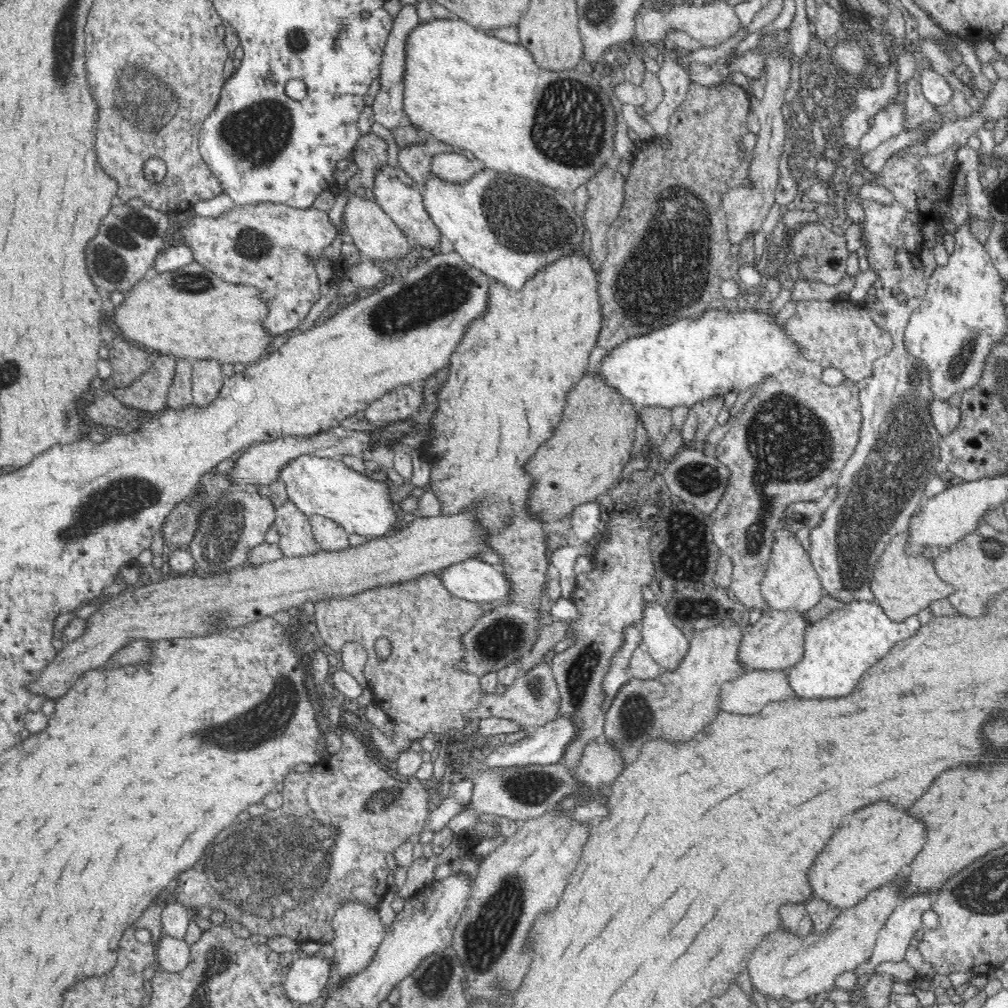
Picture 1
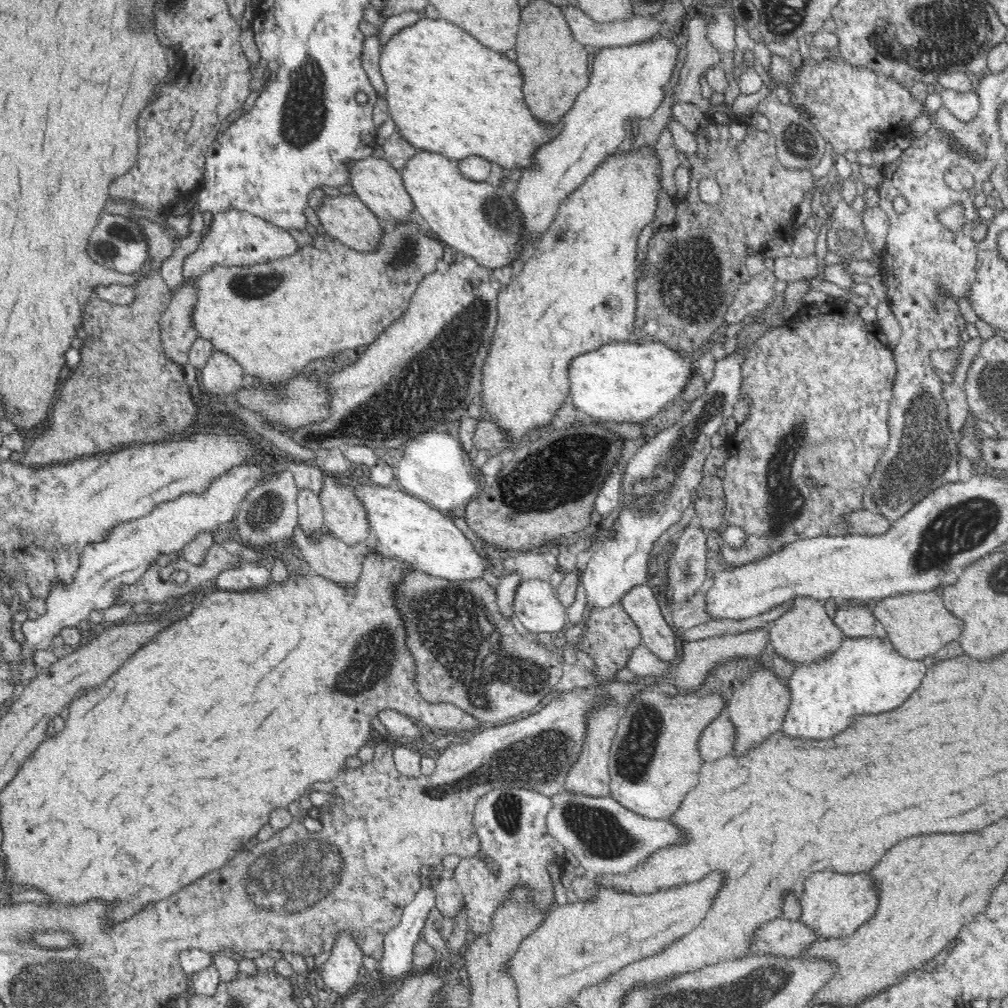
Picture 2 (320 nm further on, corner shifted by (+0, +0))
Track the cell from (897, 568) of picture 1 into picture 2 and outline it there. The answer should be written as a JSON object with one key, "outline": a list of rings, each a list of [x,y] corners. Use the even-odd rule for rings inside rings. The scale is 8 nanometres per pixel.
{"outline":[[[939,590],[902,593],[898,596],[882,598],[877,603],[878,605],[871,609],[873,615],[884,626],[893,647],[904,655],[904,658],[924,660],[928,656],[934,656],[938,650],[942,650],[946,644],[954,642],[960,636],[960,622],[956,616],[948,611],[948,608],[944,607]]]}

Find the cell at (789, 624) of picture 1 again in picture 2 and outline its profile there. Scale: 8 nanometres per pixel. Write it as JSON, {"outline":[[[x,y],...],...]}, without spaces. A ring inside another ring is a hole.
{"outline":[[[769,661],[764,663],[764,667],[760,666],[752,672],[741,687],[731,694],[724,713],[735,726],[736,754],[744,754],[752,746],[764,742],[774,732],[778,732],[790,703],[790,691],[786,680],[775,675]]]}

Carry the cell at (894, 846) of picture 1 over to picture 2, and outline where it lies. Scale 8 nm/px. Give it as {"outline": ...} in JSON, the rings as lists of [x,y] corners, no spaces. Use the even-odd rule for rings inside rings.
{"outline":[[[816,872],[804,882],[800,897],[802,924],[809,926],[819,941],[851,936],[859,926],[873,917],[878,906],[876,890],[868,874],[838,874],[838,872]]]}

